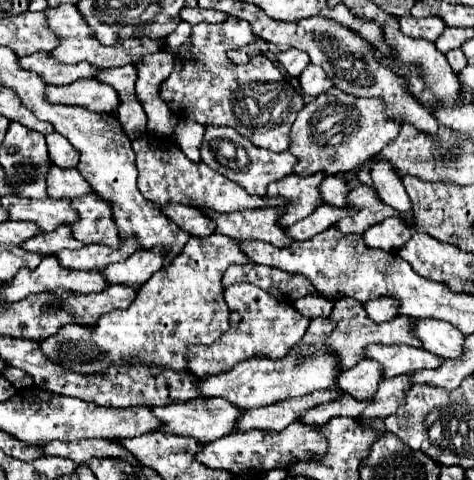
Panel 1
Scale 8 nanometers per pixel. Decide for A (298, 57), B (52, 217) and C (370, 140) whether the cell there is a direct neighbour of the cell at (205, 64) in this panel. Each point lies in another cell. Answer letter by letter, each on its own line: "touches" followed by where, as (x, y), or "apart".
A: touches (282, 69)
B: apart
C: touches (291, 125)

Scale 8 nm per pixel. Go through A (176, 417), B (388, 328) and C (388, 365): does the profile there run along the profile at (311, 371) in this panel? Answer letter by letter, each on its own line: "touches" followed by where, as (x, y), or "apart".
A: touches (221, 398)
B: touches (328, 347)
C: apart

